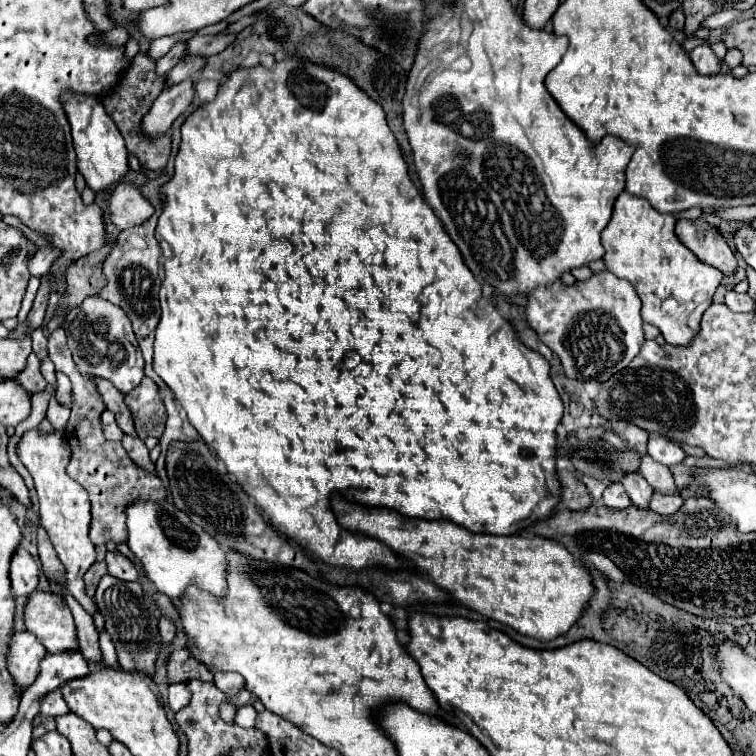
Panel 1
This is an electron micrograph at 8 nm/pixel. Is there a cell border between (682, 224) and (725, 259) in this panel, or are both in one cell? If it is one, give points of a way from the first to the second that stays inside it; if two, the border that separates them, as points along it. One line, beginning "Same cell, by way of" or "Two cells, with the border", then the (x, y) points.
Same cell, by way of (720, 259)

